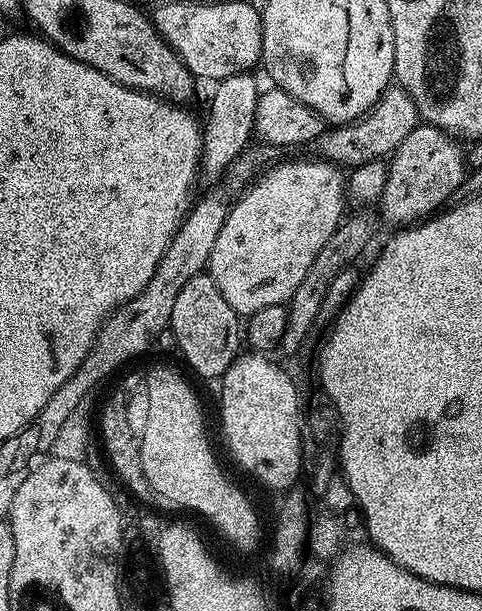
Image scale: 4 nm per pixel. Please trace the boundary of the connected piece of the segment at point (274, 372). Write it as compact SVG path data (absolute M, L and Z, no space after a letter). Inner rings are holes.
M265 354L238 355L232 366L220 377L221 384L221 432L233 460L249 476L254 476L265 488L284 493L292 489L301 472L301 432L303 434L303 411L301 400L293 380Z

